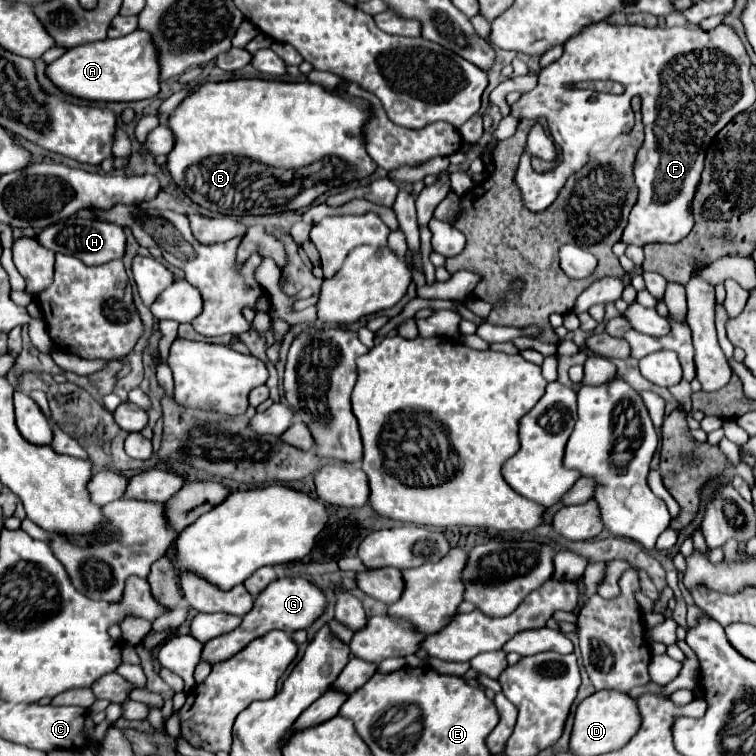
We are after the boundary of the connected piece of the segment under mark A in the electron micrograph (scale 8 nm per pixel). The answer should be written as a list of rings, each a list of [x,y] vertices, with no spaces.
[[[136,30],[124,38],[106,38],[82,48],[68,50],[62,58],[48,64],[48,78],[64,92],[104,102],[132,102],[152,98],[160,92],[158,50],[148,32]]]

